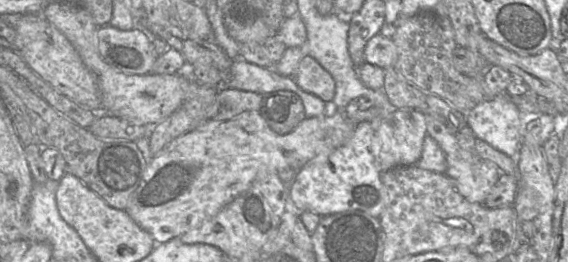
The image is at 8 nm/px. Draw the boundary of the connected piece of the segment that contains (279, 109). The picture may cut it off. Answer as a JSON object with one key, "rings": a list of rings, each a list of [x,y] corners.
{"rings":[[[289,90],[263,95],[259,113],[279,135],[292,132],[306,119],[301,98]]]}

